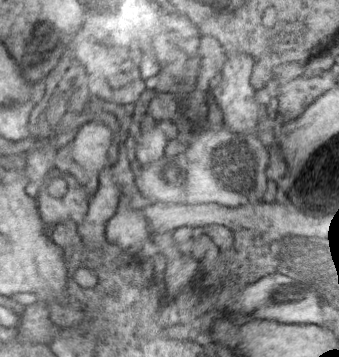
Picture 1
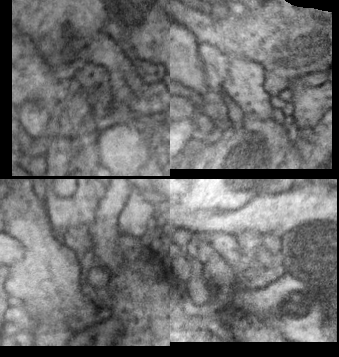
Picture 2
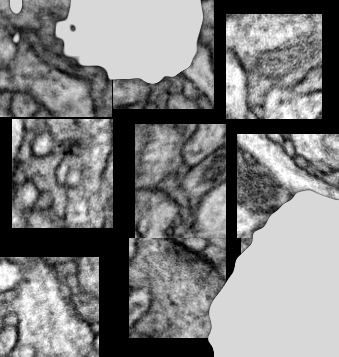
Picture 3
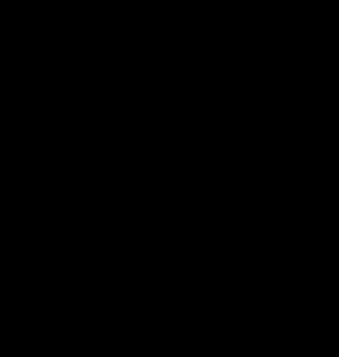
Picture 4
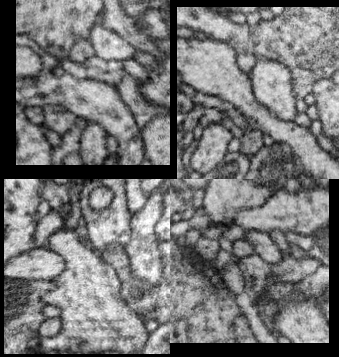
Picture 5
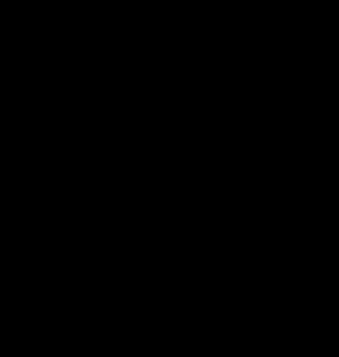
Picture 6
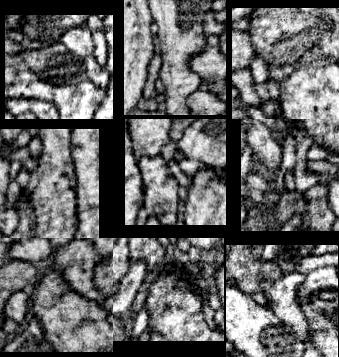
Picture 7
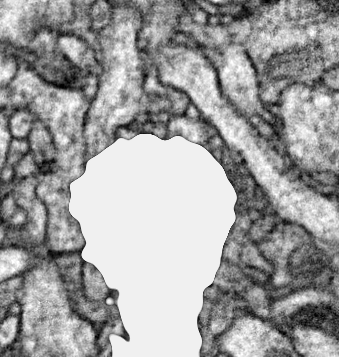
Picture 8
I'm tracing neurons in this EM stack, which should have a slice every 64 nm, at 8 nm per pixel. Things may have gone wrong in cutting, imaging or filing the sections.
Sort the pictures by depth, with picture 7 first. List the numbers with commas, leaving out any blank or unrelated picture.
7, 8, 3, 5, 2, 1

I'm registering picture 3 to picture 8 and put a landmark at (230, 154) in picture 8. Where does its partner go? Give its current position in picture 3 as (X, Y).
(243, 156)

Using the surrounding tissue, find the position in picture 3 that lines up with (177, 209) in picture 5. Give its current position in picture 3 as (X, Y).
(170, 224)

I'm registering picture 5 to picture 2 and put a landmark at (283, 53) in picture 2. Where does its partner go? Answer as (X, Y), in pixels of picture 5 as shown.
(308, 55)

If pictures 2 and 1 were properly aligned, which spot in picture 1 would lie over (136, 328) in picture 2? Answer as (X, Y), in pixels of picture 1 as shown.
(126, 330)

